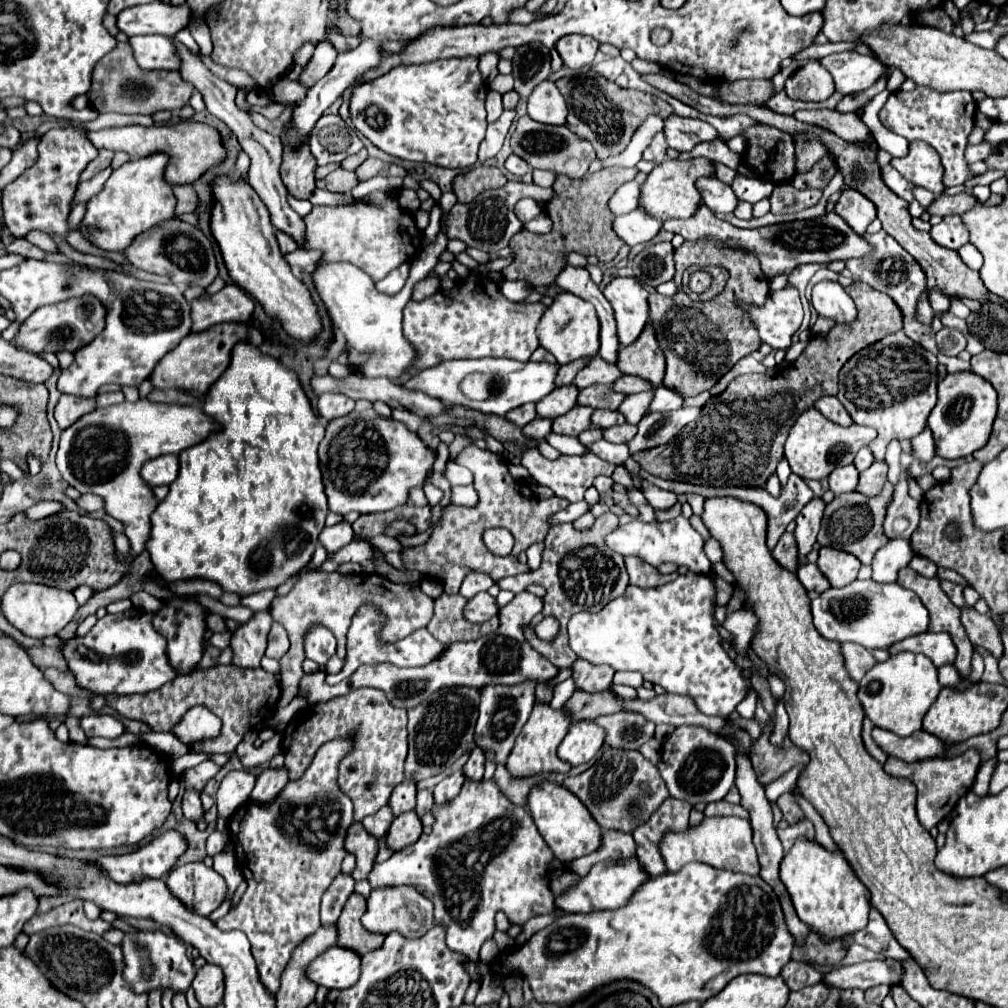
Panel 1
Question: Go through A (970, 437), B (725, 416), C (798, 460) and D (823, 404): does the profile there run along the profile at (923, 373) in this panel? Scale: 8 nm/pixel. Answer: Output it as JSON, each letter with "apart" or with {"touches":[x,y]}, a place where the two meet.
{"A":{"touches":[935,403]},"B":{"touches":[857,352]},"C":{"touches":[868,426]},"D":{"touches":[845,408]}}

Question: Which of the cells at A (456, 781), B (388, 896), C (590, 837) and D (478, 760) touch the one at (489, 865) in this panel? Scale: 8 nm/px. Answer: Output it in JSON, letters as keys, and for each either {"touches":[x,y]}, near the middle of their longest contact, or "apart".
{"A":{"touches":[453,796]},"B":{"touches":[418,890]},"C":{"touches":[540,833]},"D":{"touches":[472,779]}}

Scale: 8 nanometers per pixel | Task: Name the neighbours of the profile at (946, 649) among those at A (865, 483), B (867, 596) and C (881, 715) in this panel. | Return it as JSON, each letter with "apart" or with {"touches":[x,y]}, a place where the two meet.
{"A":"apart","B":{"touches":[907,638]},"C":{"touches":[918,653]}}

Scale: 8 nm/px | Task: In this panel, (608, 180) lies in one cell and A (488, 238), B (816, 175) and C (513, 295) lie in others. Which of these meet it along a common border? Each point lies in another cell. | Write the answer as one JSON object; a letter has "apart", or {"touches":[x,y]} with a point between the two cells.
{"A":{"touches":[553,196]},"B":"apart","C":{"touches":[517,280]}}

